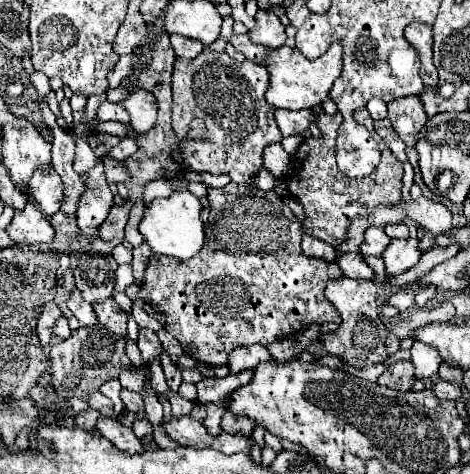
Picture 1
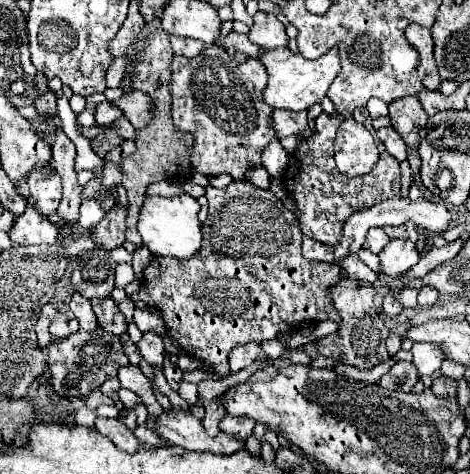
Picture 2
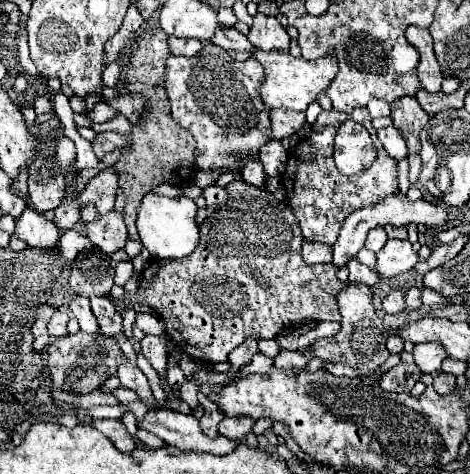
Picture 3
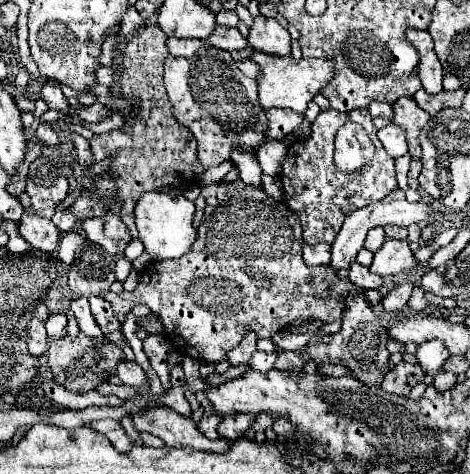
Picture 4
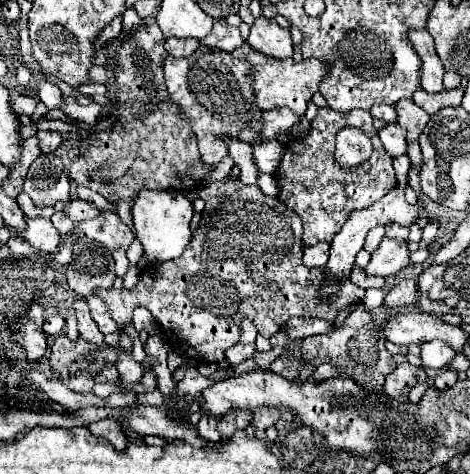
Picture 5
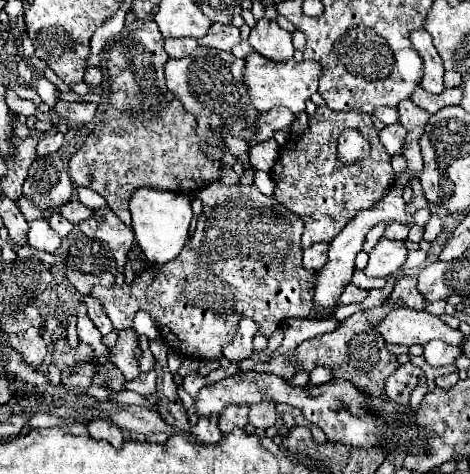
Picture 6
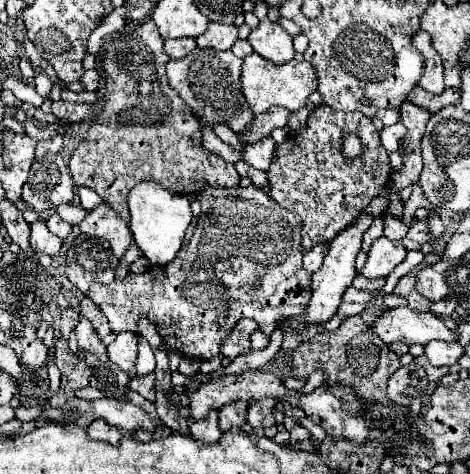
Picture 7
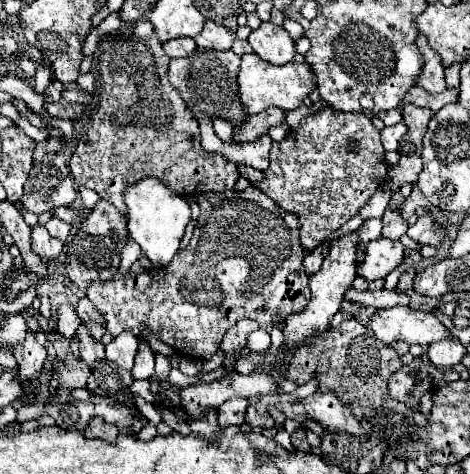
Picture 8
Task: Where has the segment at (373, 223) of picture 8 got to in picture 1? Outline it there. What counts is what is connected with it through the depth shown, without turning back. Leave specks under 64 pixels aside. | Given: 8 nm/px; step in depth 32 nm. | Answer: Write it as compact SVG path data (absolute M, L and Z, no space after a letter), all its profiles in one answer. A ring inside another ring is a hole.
M368 228L364 234L364 242L360 244L360 252L368 254L368 256L380 256L390 244L388 234L384 232L384 228Z

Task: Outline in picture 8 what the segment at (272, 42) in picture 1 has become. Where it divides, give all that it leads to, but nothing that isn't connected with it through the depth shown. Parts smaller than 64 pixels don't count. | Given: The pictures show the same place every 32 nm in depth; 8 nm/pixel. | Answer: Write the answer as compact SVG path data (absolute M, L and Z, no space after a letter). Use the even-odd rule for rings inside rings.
M262 22L258 30L252 30L248 42L262 60L276 66L292 62L296 54L290 34L282 26L276 26L272 22Z

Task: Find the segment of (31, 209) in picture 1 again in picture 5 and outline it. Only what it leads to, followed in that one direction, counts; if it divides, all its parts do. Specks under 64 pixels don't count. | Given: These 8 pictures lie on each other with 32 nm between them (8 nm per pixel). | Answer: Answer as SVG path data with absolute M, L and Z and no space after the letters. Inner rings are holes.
M24 216L26 228L22 230L22 238L26 242L30 242L36 250L44 252L44 254L52 254L58 250L60 246L60 234L58 230L52 226L50 220L46 218L28 218Z

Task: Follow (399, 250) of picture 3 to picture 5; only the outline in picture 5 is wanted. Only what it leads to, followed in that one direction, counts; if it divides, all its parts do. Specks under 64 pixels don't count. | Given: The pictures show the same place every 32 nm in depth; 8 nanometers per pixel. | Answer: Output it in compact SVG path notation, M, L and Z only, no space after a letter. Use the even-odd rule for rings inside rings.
M384 238L380 248L372 252L372 260L366 270L374 276L394 276L410 266L410 250L406 240Z

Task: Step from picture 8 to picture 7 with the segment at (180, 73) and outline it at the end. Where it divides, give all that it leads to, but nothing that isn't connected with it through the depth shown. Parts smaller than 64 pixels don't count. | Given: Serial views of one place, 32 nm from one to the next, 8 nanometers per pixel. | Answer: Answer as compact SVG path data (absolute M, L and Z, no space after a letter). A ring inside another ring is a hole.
M196 48L192 56L170 60L166 66L168 84L172 90L178 92L178 96L184 100L184 104L196 114L200 126L216 126L226 124L236 136L244 134L254 118L254 112L248 106L248 100L242 94L242 60L236 58L230 50L212 50L212 48Z

